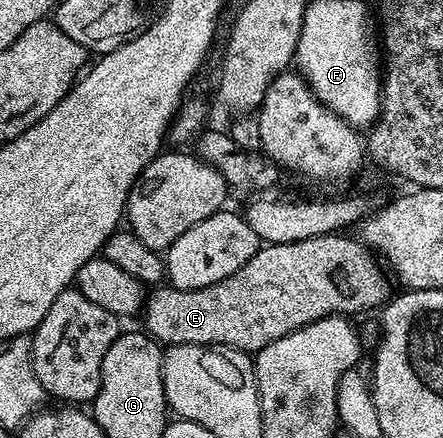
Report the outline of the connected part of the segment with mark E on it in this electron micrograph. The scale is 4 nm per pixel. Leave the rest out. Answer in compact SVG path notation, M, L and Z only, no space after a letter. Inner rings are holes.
M322 235L286 244L266 243L246 264L239 266L231 278L223 278L223 282L215 282L199 290L184 292L172 286L154 287L145 297L144 331L162 346L212 344L256 354L263 350L263 346L326 316L344 317L349 312L380 309L391 296L390 277L384 267L381 269L373 261L374 253L360 239L351 240L345 235Z

